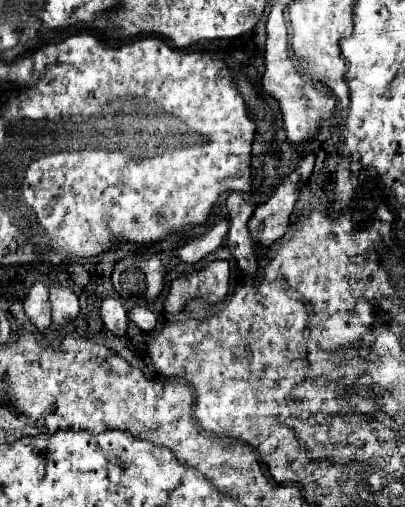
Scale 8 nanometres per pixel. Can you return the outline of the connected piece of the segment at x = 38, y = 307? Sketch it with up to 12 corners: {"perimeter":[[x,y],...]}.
{"perimeter":[[35,281],[25,297],[25,313],[45,331],[51,325],[49,291]]}

